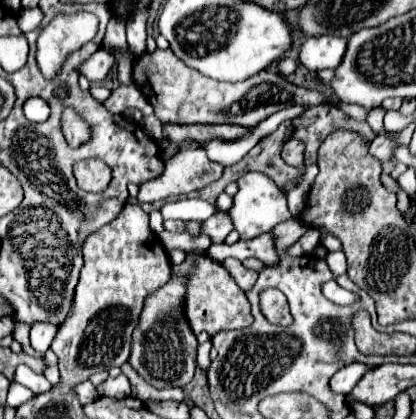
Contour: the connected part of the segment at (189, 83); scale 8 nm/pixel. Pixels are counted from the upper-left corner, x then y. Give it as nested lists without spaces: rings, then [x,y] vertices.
[[[170,48],[136,58],[132,74],[136,86],[140,86],[140,90],[146,94],[154,106],[154,114],[164,124],[240,124],[252,128],[282,108],[294,104],[314,106],[328,102],[320,92],[298,88],[270,70],[262,70],[236,84],[204,78],[200,72],[184,66],[184,62],[180,62]]]

